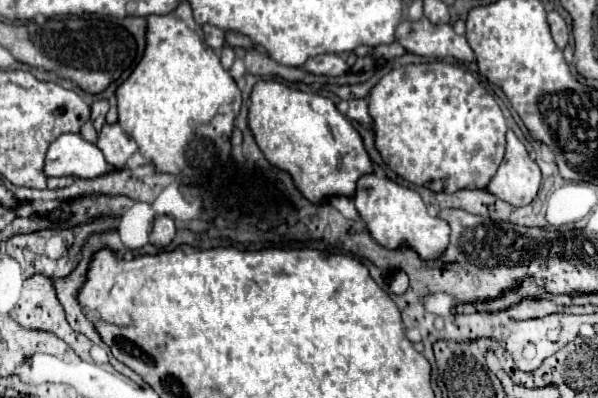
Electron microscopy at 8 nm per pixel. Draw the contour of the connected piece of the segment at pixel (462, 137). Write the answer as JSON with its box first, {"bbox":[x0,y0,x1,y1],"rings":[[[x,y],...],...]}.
{"bbox":[368,61,506,193],"rings":[[[434,61],[420,65],[402,65],[386,73],[368,95],[368,113],[372,117],[374,143],[384,163],[402,179],[414,185],[426,185],[436,193],[456,193],[460,189],[484,189],[504,159],[506,119],[496,99],[480,81],[458,65]]]}

